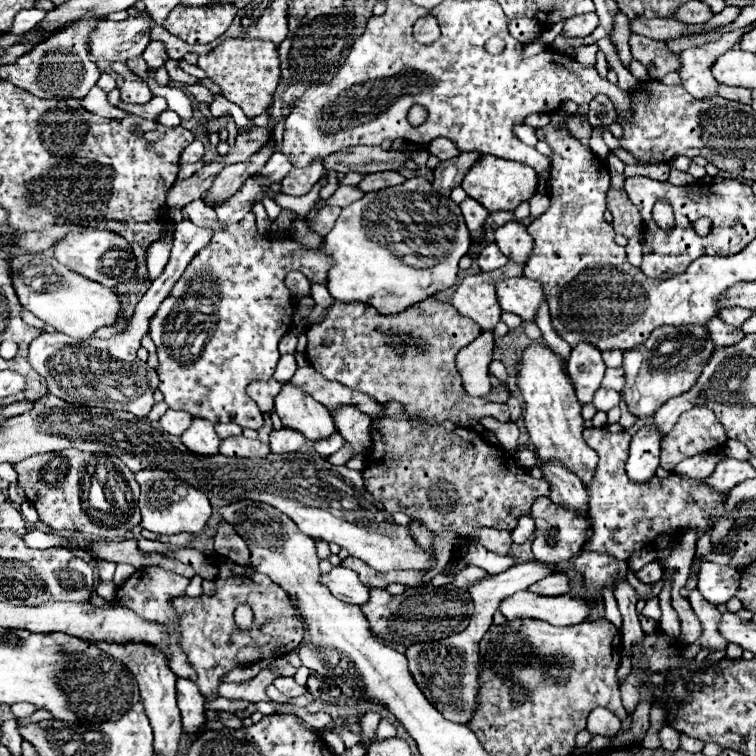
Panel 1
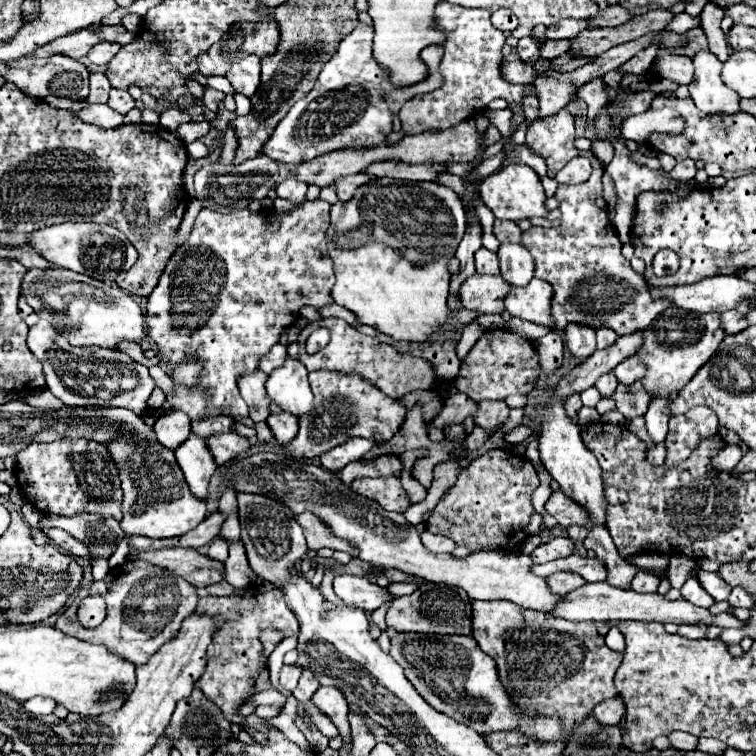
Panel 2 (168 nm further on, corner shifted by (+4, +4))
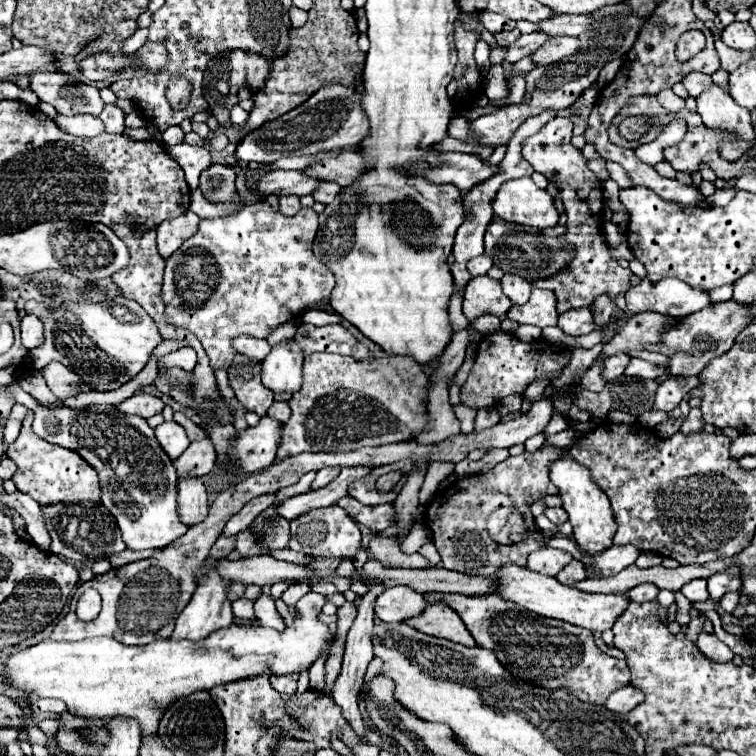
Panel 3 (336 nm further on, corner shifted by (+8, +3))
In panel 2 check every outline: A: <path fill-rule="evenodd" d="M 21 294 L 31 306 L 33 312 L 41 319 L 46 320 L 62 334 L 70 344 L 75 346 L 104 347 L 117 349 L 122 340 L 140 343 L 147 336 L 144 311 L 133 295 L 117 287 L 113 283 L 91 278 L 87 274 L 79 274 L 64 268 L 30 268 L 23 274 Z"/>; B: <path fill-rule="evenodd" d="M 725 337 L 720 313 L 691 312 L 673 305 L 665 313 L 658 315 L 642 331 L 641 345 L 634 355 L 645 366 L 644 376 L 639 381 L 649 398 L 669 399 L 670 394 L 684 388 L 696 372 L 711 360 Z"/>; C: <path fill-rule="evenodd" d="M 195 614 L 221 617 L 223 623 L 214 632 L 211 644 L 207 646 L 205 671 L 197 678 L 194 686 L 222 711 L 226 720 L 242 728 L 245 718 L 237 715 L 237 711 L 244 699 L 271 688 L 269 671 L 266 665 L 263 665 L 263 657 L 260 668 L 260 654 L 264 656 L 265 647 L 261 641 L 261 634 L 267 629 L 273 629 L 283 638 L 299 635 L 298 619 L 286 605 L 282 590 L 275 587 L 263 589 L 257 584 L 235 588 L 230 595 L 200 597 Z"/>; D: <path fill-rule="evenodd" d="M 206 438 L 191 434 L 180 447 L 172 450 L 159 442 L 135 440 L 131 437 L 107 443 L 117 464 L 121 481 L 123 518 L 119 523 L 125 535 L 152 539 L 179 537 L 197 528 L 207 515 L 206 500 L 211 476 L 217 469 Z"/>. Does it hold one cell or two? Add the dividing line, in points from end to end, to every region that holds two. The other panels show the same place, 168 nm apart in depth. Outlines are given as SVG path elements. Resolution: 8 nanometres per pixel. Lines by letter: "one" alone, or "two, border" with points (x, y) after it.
A: one
B: one
C: one
D: two, border (173, 450), (173, 455), (187, 486), (196, 496), (205, 500)

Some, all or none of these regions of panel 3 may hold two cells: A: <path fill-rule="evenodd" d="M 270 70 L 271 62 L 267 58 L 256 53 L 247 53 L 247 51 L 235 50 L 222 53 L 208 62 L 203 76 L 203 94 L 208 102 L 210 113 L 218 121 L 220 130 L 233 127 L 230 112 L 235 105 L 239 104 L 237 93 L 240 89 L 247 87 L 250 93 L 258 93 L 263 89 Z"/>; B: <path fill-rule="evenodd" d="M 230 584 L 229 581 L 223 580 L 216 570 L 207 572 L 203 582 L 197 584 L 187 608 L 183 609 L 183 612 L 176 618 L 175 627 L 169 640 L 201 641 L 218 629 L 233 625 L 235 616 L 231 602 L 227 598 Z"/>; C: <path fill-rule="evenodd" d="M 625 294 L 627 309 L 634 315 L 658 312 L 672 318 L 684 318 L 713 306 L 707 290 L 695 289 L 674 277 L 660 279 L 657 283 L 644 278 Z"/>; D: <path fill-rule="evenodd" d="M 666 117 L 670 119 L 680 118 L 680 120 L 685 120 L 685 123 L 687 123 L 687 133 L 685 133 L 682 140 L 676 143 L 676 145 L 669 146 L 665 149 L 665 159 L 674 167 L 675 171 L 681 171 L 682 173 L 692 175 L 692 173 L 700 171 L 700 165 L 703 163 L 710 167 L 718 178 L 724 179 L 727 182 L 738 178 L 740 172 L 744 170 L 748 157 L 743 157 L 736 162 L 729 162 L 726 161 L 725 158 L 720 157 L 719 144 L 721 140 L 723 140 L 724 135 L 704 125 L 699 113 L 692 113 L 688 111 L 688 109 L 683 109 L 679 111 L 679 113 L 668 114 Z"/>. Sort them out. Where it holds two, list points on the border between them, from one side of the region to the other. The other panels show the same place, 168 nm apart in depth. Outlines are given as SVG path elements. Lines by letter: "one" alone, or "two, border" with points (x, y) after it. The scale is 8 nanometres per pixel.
A: one
B: one
C: one
D: one

